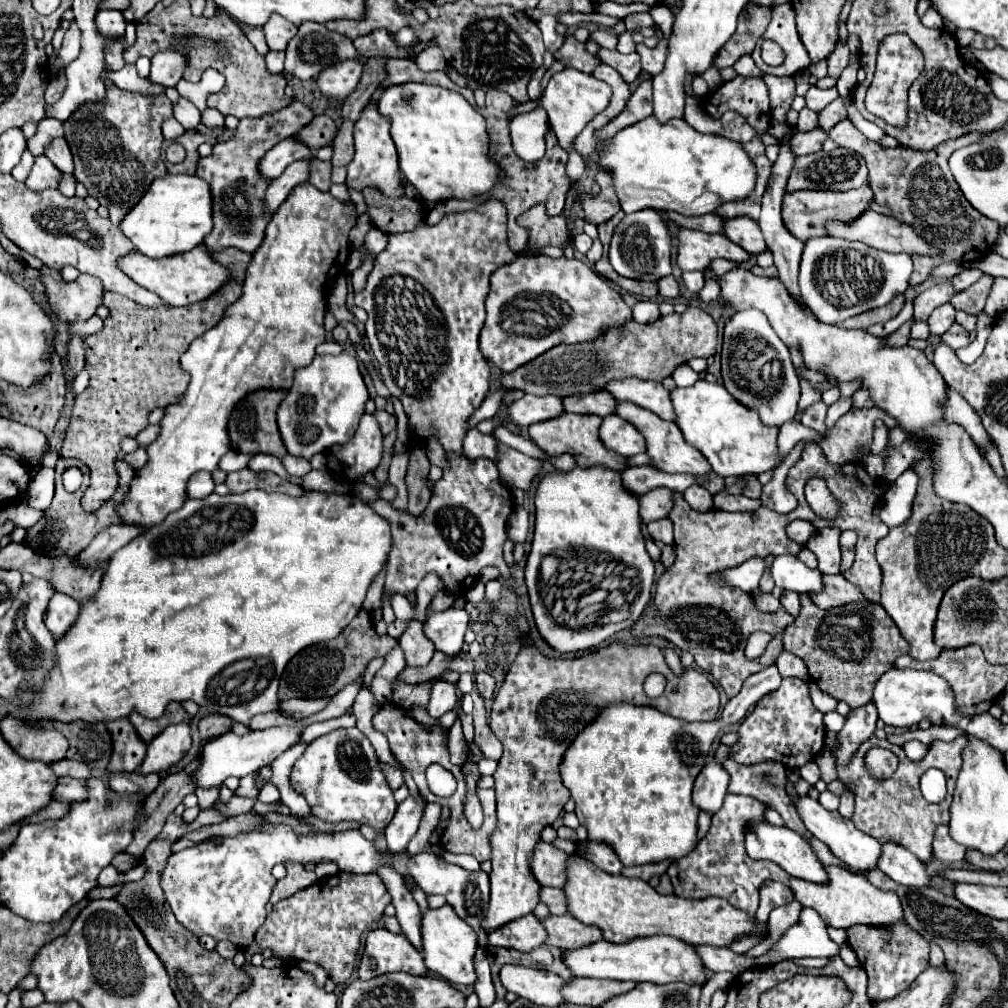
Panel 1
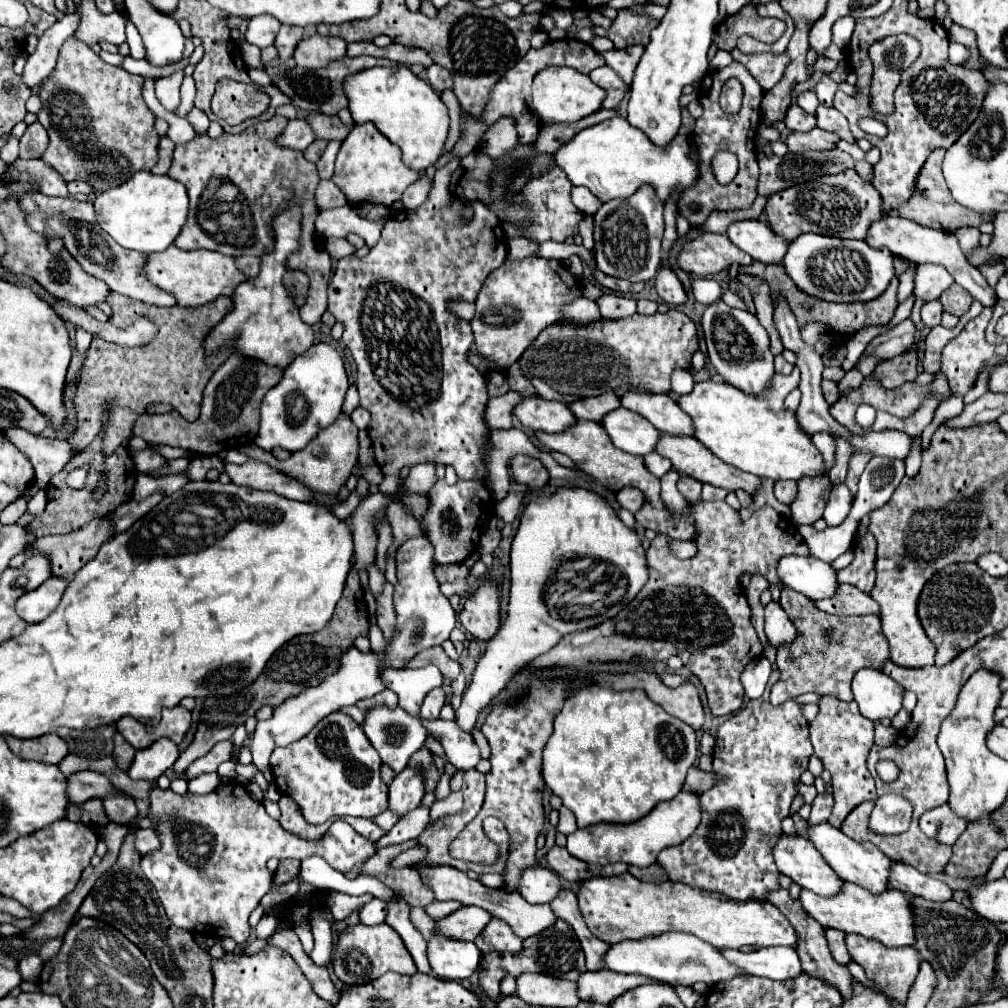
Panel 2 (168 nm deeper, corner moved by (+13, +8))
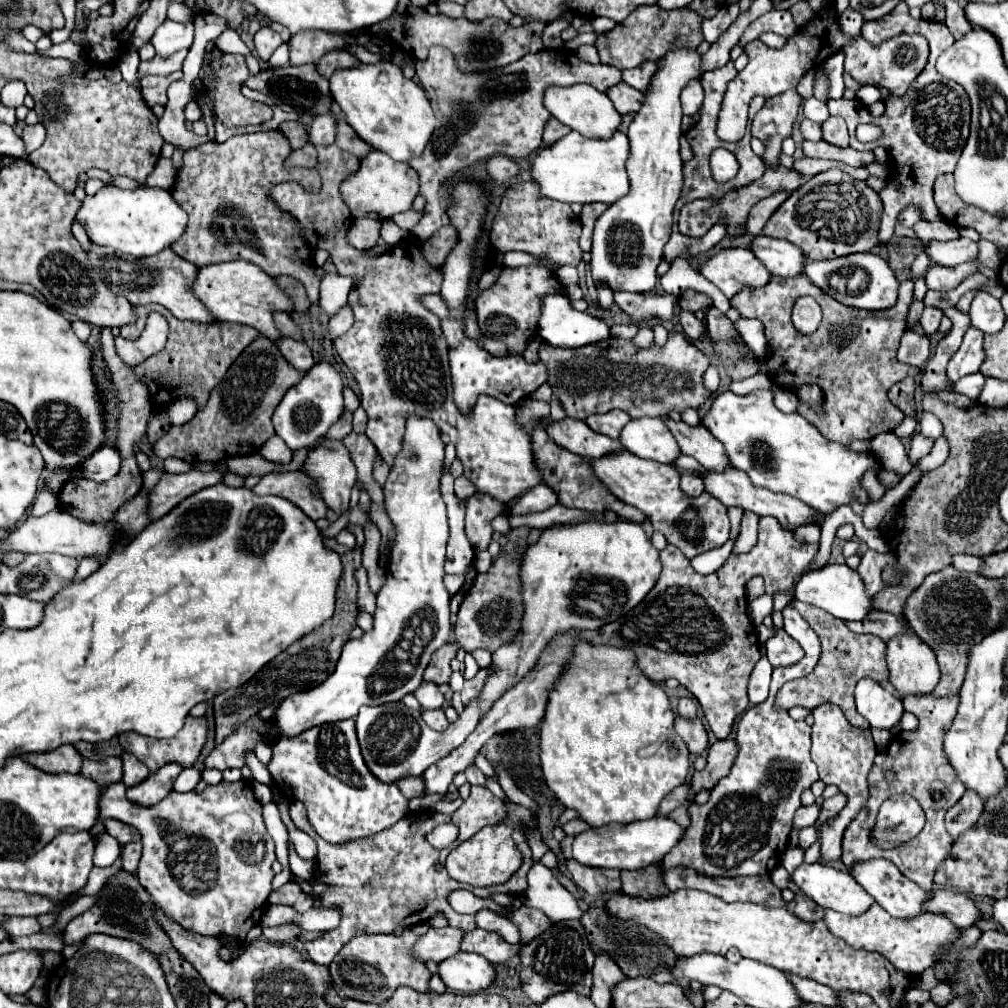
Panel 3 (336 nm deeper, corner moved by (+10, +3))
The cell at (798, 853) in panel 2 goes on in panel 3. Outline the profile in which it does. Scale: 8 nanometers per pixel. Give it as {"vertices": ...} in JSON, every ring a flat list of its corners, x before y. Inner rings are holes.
{"vertices":[[802,864,794,870,794,882,800,886,800,890,810,896,816,904,820,904,822,908,830,908,834,912,842,912,842,914,850,914,850,916,856,916,856,914,864,914,864,910,868,910,872,904,874,904,874,898,864,892,858,882,844,870,836,870,832,866,826,866,826,864]]}

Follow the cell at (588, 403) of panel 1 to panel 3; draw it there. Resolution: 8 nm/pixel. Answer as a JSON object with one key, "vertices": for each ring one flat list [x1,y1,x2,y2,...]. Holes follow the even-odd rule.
{"vertices":[[612,410,612,412,606,412,606,414,592,414,588,416,586,424,604,434,604,436,610,436,610,438,620,438,620,430,630,422,630,416,622,410]]}

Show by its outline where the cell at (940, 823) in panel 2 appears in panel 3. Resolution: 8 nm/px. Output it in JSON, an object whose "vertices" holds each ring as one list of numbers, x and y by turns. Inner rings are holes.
{"vertices":[[966,790,960,802,946,814,946,828,950,836,958,838,962,832,972,828,980,818,982,810,984,810,984,800,978,794,972,794,972,790]]}

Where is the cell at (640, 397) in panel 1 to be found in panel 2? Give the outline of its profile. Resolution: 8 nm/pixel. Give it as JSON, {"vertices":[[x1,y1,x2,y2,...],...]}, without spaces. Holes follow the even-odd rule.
{"vertices":[[625,391,621,397,621,405,625,409,631,409,645,419,651,421,657,429,673,435,693,435,693,425,689,421,689,415,681,413,679,405,663,393,637,393,637,391]]}

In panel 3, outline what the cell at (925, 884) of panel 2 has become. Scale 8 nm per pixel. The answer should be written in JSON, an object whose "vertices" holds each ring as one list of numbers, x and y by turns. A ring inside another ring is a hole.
{"vertices":[[954,890,932,892,932,900,924,904,924,910,950,918,958,928,970,928,984,918,980,908,968,894]]}

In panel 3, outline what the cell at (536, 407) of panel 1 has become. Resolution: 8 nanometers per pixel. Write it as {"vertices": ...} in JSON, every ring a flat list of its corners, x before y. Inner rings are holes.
{"vertices":[[566,418,562,422,552,422,548,426,548,434,556,440,558,446,562,446,578,456,590,458,590,460,602,458,604,454,614,454,614,452,624,450,624,446,618,440,598,434,590,426,586,426,586,422,580,422,574,418]]}

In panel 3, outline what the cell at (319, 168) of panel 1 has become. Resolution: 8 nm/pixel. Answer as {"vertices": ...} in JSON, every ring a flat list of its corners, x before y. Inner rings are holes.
{"vertices":[[278,130,274,132,254,132,254,134,238,134,228,138,224,144,218,142,206,142,194,150,188,150,184,154,184,168,178,172,176,184,174,184,174,200,186,210,188,214,188,226,186,232,176,240,170,248,198,264,220,264,230,260,248,260,252,264,258,264,268,276,292,276,300,280,308,292,308,298,312,304,318,304,318,286,320,280,314,276,314,264,312,264,312,248,304,242,304,238,298,234,296,220,290,214,284,214,270,198,268,192,272,186,288,180,300,182,306,190,318,190,320,188,320,176,312,168,298,168,298,170,286,170,284,160,292,152,286,136]]}

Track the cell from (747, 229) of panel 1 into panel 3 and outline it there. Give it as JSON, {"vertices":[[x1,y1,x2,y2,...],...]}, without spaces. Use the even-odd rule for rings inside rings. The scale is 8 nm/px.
{"vertices":[[758,236,754,240,752,252,756,254,756,258,760,258,760,262,770,270,772,276,782,278,794,278,802,274,804,262,808,260,806,254,792,242,766,236]]}

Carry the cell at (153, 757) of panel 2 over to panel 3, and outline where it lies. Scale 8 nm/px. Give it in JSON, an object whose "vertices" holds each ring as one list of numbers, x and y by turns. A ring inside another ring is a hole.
{"vertices":[[166,764,162,766,158,772,150,774,148,780,140,782,138,786,132,786,126,790,126,798,130,802,136,802,140,806,154,806,160,800,164,800,166,794,172,792,174,780,180,774,180,766,178,764]]}

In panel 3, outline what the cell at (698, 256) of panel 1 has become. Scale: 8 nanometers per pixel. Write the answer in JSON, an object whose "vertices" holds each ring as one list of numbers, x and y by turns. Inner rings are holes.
{"vertices":[[742,248,720,250,702,264,700,274,718,286,726,298,732,298,746,286,760,288,772,278,768,268,758,258,754,258,750,250]]}

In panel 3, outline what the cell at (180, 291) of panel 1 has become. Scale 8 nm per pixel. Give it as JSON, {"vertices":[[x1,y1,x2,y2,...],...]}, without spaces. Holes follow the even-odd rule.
{"vertices":[[236,260,236,262,222,262,222,264,210,264,198,270,198,276,192,284,192,292,206,304,206,308,218,318,226,322,238,322,256,328,262,336,270,340,280,340,280,332,274,324,272,314,274,312,294,312,294,304,282,288,278,288,276,280,270,278,260,266]]}

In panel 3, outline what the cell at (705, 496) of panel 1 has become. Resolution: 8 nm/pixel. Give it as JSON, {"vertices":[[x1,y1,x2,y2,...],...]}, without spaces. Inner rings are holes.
{"vertices":[[684,472,684,474,680,476,680,488,682,488,688,496,696,498,696,496,700,496,700,494,704,492,704,482,702,482,702,478,700,478,698,474,694,474,694,472]]}

